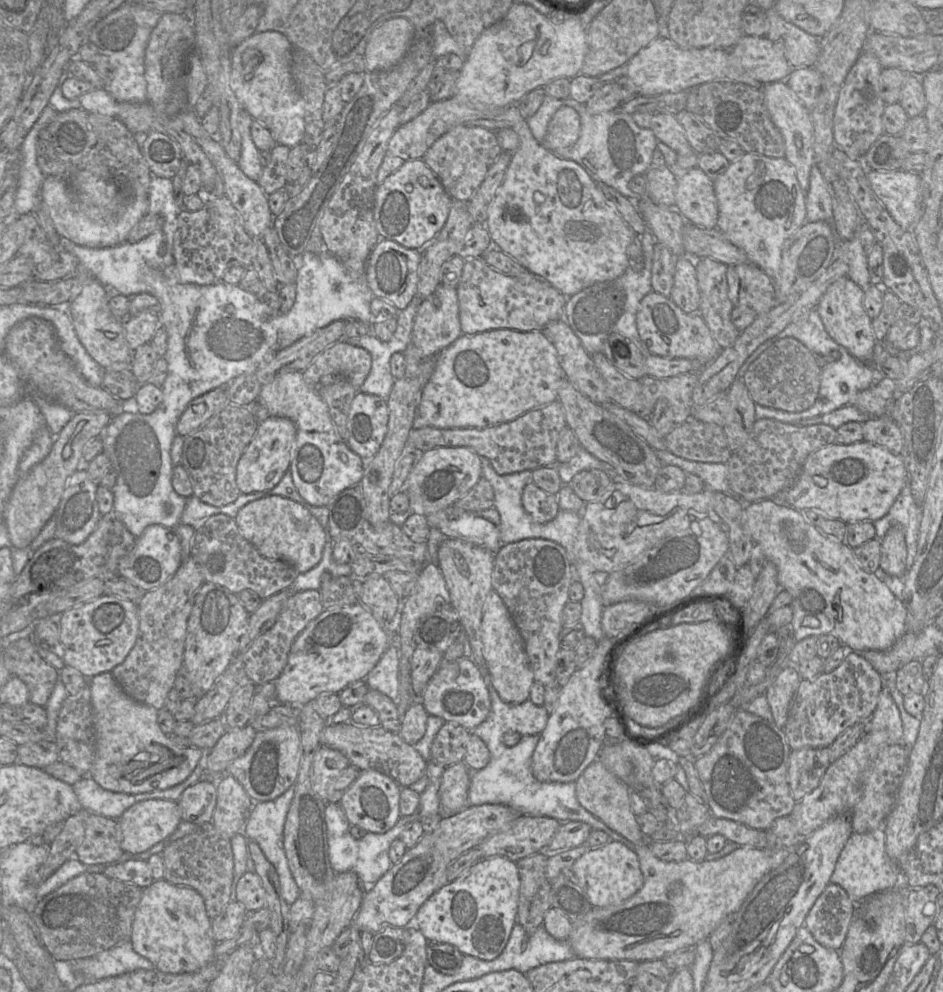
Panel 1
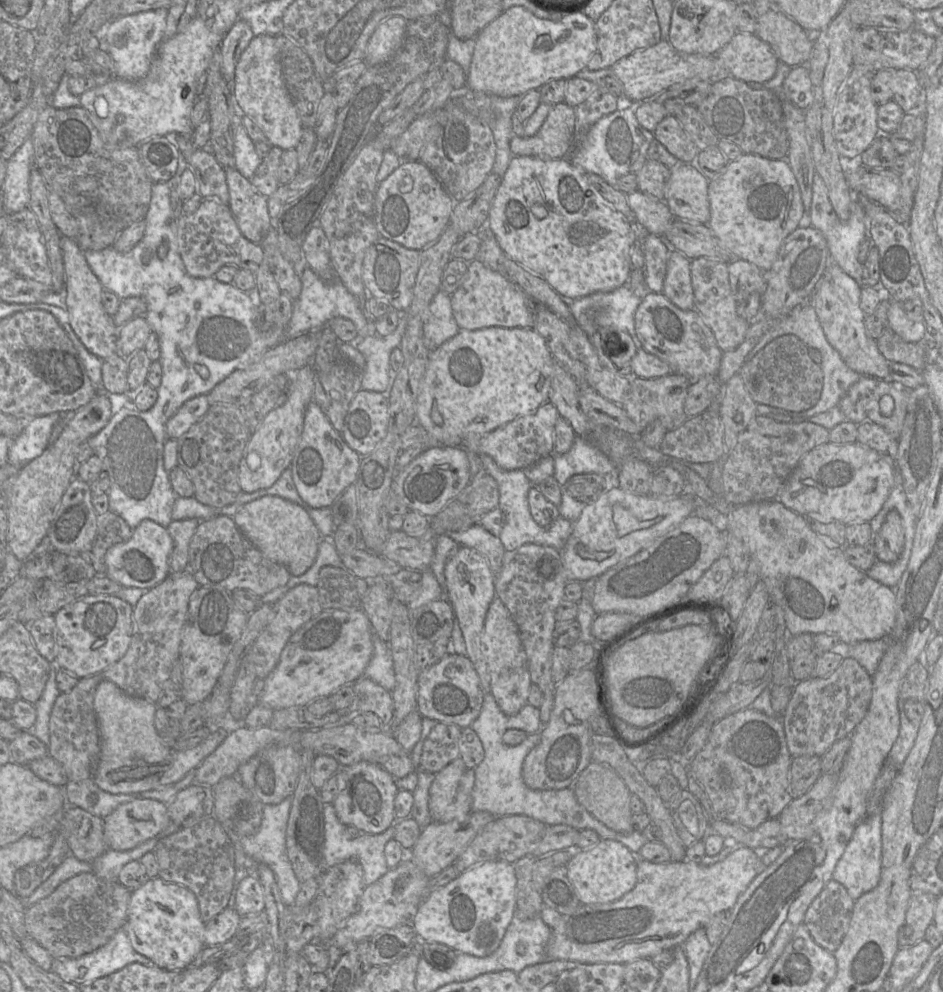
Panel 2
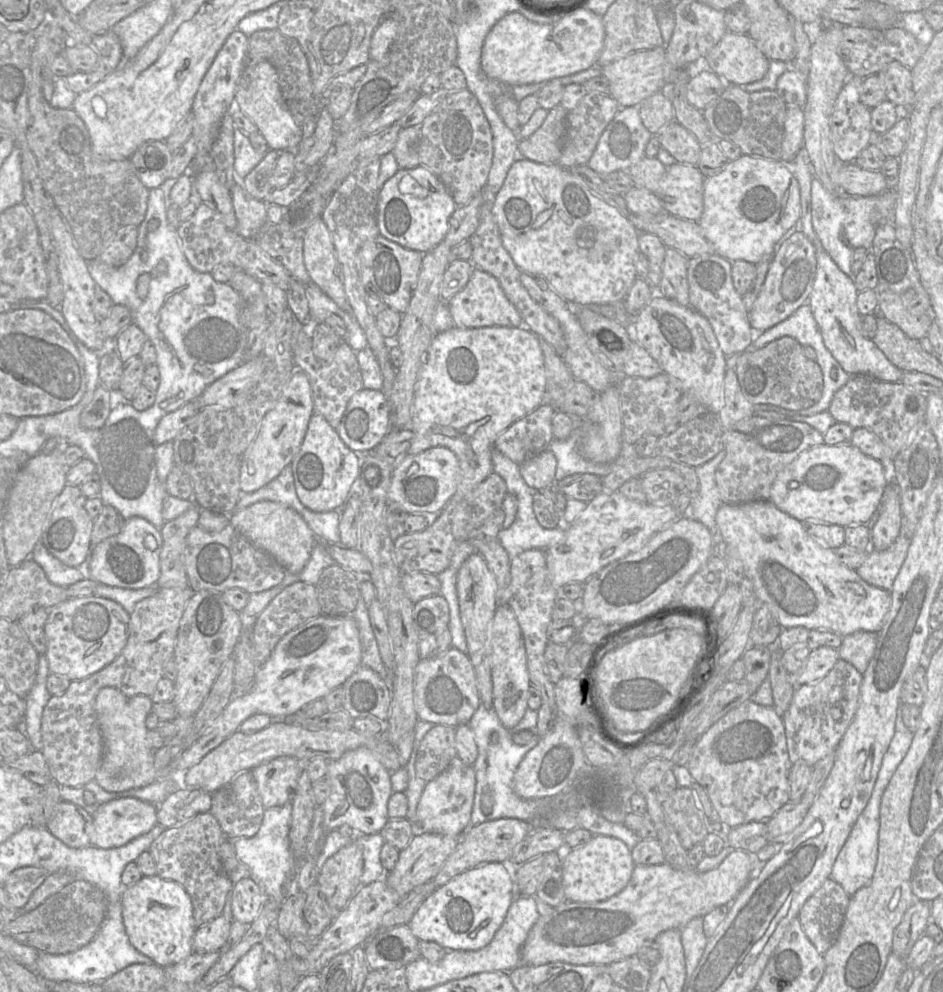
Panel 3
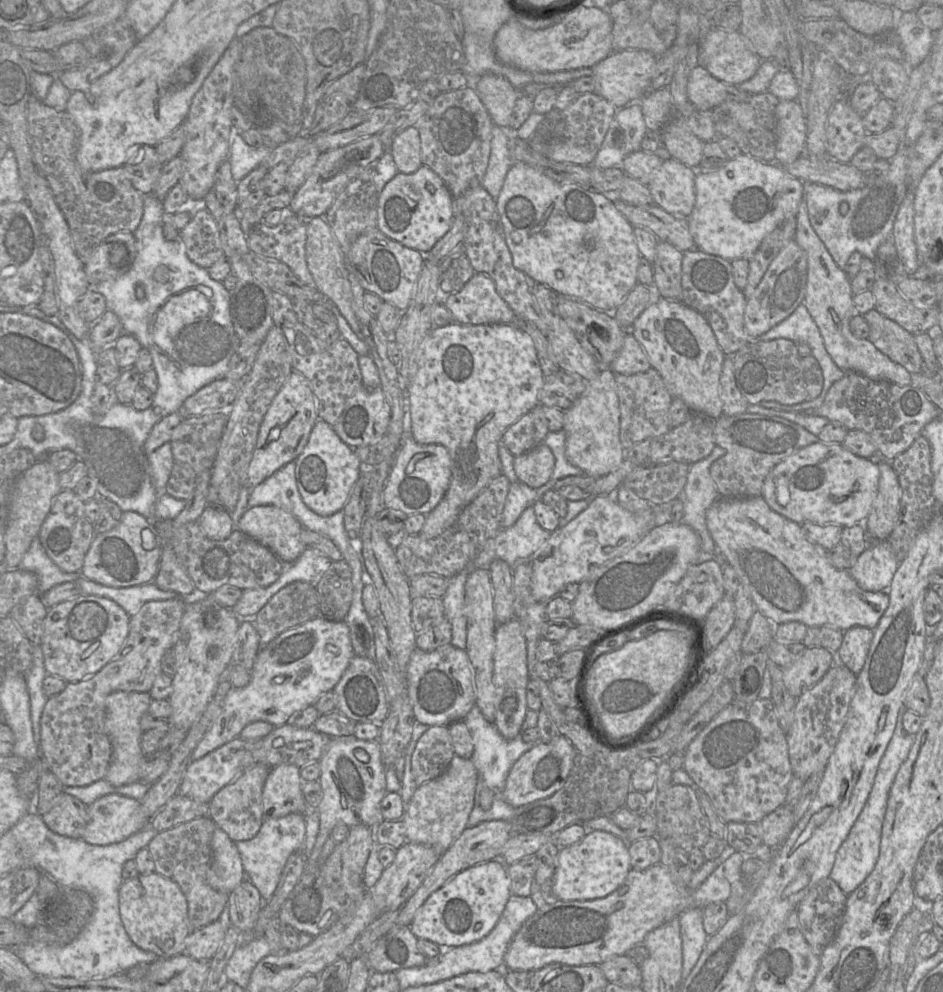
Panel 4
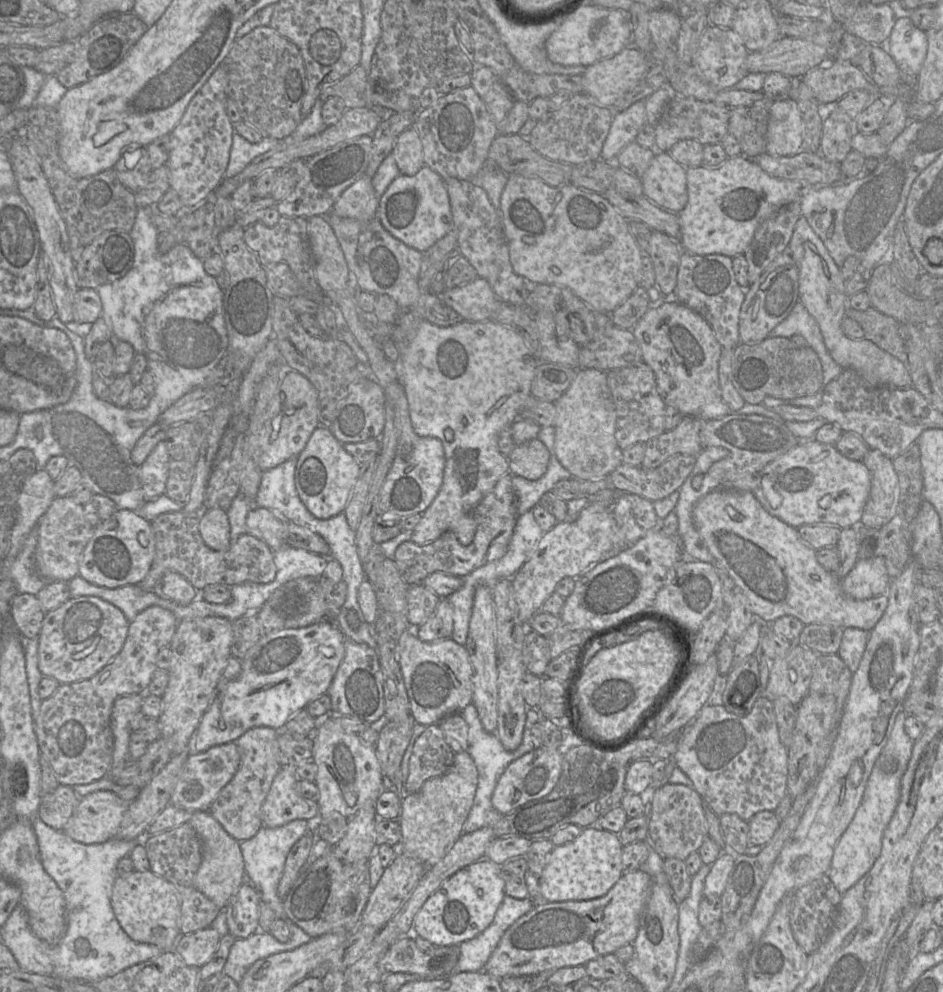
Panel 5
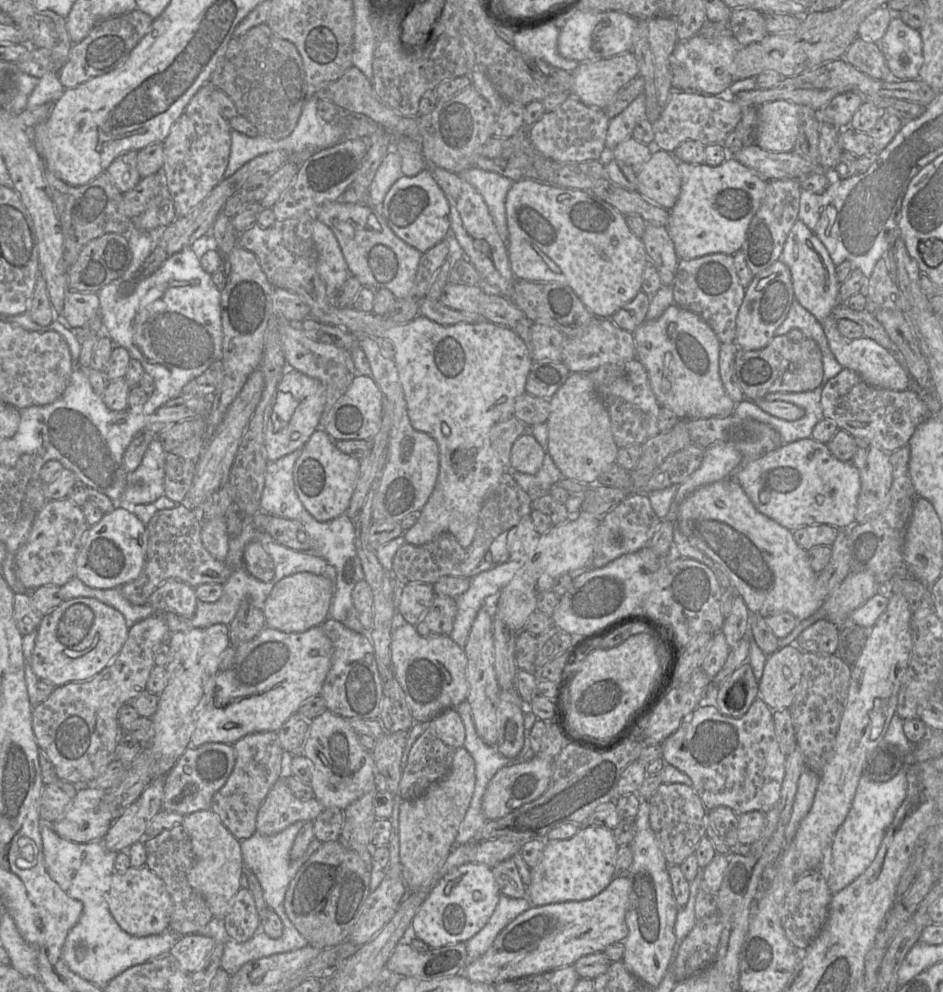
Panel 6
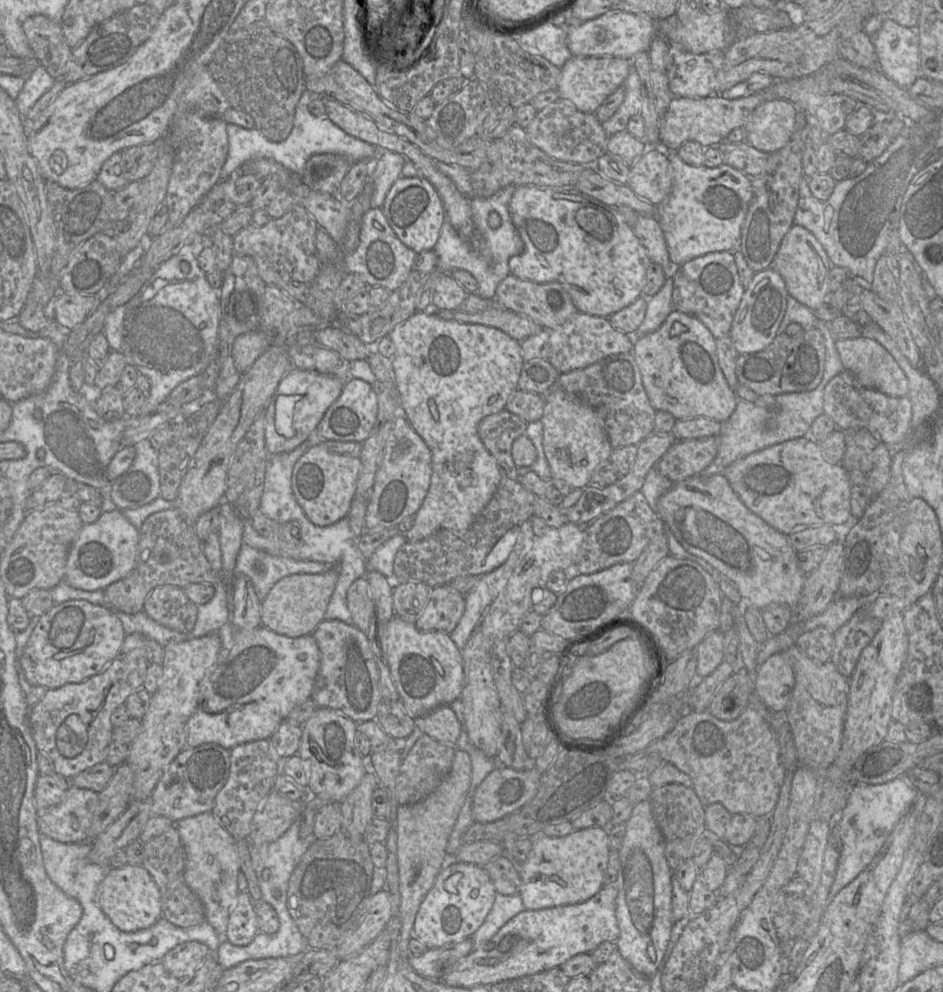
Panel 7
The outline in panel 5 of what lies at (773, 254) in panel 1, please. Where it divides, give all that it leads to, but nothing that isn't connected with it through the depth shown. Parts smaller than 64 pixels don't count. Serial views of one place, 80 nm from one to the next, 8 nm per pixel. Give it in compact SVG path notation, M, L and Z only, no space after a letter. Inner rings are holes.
M742 154L727 158L717 169L698 166L686 169L687 203L678 213L679 244L694 255L743 255L759 224L786 204L801 200L815 185L807 181L770 176Z

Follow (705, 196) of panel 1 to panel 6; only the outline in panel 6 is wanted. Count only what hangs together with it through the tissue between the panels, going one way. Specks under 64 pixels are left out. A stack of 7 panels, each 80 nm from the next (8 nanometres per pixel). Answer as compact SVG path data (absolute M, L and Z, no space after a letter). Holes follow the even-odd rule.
M661 149L651 153L650 158L637 172L637 189L645 198L671 210L681 190L678 161Z

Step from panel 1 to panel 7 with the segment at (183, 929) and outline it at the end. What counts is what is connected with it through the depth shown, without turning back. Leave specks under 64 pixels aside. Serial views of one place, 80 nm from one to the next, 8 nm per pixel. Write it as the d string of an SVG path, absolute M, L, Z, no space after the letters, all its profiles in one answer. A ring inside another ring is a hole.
M142 865L110 867L99 886L97 899L103 913L123 932L146 929L162 917L160 890Z

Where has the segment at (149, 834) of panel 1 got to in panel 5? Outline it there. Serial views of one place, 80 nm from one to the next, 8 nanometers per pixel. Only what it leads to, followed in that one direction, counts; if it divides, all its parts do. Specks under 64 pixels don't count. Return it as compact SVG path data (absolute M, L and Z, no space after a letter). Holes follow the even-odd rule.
M112 791L92 792L80 798L77 809L62 831L73 840L83 844L107 842L117 836L129 803Z

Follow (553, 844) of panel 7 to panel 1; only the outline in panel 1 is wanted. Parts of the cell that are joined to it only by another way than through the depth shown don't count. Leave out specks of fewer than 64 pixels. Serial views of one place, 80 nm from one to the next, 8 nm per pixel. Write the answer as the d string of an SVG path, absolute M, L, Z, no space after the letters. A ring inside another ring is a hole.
M619 841L592 847L571 866L592 906L616 905L633 896L643 885L643 874L636 852Z

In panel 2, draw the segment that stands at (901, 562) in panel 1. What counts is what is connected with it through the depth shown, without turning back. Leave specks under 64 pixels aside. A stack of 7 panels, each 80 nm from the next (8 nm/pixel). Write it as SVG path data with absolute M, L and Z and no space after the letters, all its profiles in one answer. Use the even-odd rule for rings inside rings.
M896 510L890 511L878 534L872 541L877 560L885 563L896 562L904 548L903 523Z

